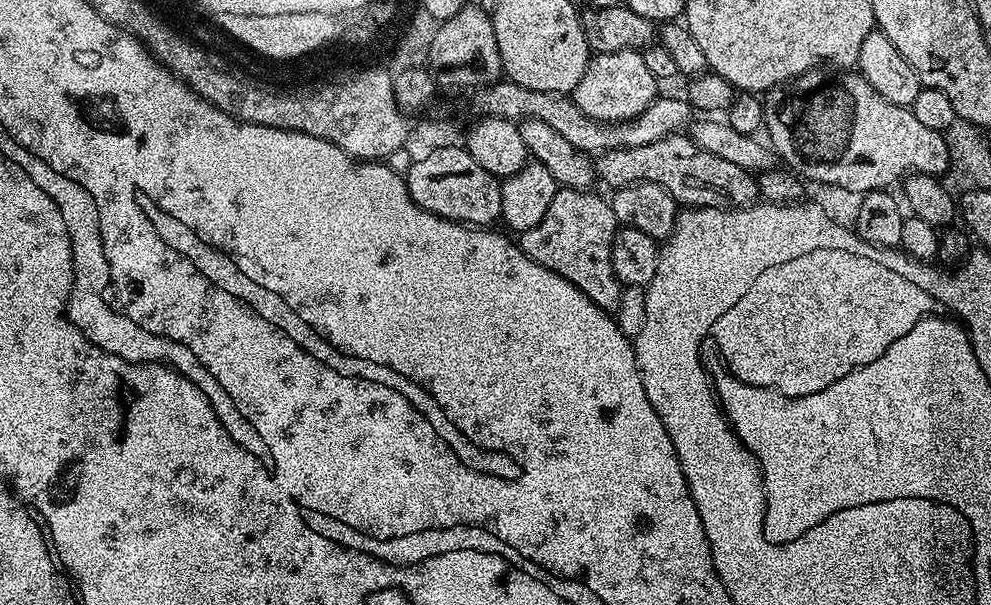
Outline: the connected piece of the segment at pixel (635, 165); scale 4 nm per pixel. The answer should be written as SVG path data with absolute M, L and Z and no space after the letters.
M684 134L664 136L658 142L646 142L644 146L629 148L612 148L609 152L599 153L595 157L594 167L597 177L609 184L609 189L624 188L628 184L640 184L643 180L662 186L676 199L677 205L688 208L746 208L757 203L760 186L757 177L747 172L742 166L734 166L734 162L726 162L726 158L718 158L718 154L710 154L702 150L692 139Z

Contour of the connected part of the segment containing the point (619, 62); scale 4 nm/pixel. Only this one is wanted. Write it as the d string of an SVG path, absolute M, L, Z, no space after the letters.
M631 48L617 52L598 52L589 59L582 82L570 93L570 99L590 118L603 124L618 124L641 116L657 99L658 82L644 61L643 51Z

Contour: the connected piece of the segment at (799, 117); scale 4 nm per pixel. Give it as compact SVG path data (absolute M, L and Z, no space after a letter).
M813 70L804 72L801 76L797 76L795 80L788 81L787 85L779 90L772 90L763 97L764 106L764 123L763 127L768 128L767 139L770 141L770 147L781 161L784 160L789 169L795 175L803 178L805 181L813 180L816 184L829 184L832 188L845 188L848 192L856 192L855 194L863 194L865 192L878 192L881 190L891 189L891 184L899 185L902 178L911 173L920 173L922 175L930 175L937 178L943 177L950 168L950 144L944 141L945 137L939 132L930 130L930 126L926 126L922 122L918 122L918 118L914 118L911 107L903 108L894 102L886 102L886 98L882 98L882 94L878 94L878 90L874 90L874 86L870 86L870 82L866 82L866 78L861 76L856 70Z

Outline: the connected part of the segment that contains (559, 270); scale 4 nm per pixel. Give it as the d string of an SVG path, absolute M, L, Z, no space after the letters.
M560 188L554 194L554 202L550 202L550 210L546 210L542 222L538 222L538 226L530 230L519 233L518 243L527 256L534 258L534 262L546 266L546 270L554 270L554 274L578 286L578 290L582 290L582 294L586 294L590 302L602 309L613 310L612 308L620 304L622 291L620 280L615 276L614 266L611 265L611 248L618 231L618 221L611 203L605 197L603 200L594 193L595 191L582 188Z

